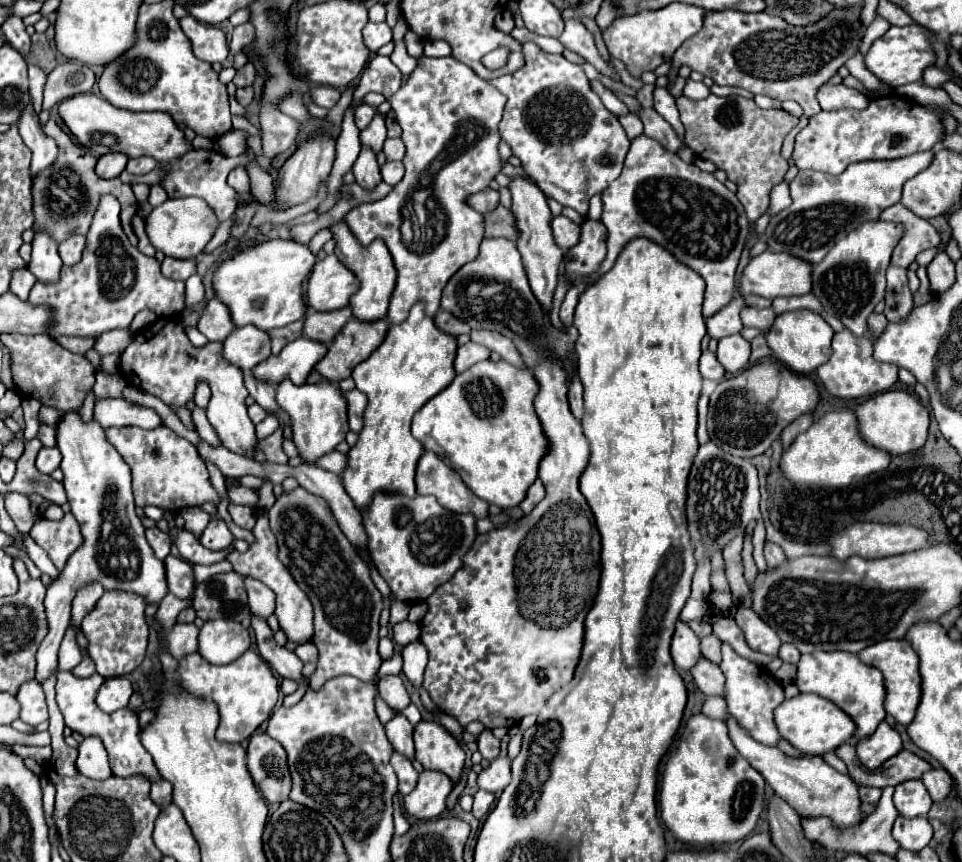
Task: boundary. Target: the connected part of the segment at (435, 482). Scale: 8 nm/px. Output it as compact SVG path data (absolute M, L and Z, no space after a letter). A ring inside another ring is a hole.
M424 452L416 470L418 494L432 494L438 502L456 514L472 514L474 518L488 516L488 502L480 500L462 478L434 452Z

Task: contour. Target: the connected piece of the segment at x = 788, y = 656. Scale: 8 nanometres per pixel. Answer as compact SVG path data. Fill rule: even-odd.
M782 644L778 656L788 664L798 664L798 660L800 660L800 652L796 650L796 646L790 646L790 644Z

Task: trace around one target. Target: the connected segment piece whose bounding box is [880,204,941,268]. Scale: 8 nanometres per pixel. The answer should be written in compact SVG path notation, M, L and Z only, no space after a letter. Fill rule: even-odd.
M894 204L892 208L886 208L880 214L880 218L882 220L896 220L896 222L902 222L906 226L906 232L904 232L902 240L894 248L892 262L890 262L892 266L908 268L914 262L918 252L922 252L926 248L932 248L932 246L938 246L941 243L938 232L926 220L910 214L910 210L902 204Z

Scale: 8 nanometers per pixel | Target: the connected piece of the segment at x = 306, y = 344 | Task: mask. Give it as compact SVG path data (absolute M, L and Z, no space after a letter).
M298 338L286 344L278 356L270 356L264 362L260 362L252 370L252 376L270 384L280 384L286 378L290 378L294 384L304 384L306 376L312 372L314 364L324 354L326 344L308 338Z

